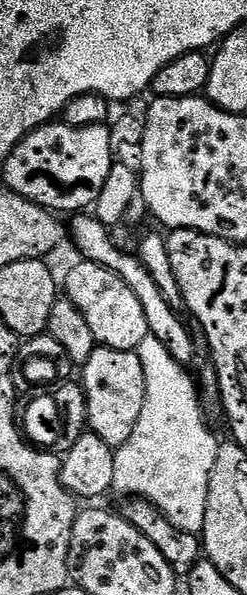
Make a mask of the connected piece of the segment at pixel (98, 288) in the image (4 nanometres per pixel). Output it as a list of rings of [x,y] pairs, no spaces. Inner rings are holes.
[[[81,260],[66,274],[63,292],[87,320],[87,326],[91,328],[98,345],[132,352],[137,349],[139,342],[143,342],[143,338],[150,336],[147,314],[143,314],[143,306],[139,306],[135,290],[131,290],[131,286],[127,286],[127,282],[123,282],[116,272],[92,264],[90,260]]]

